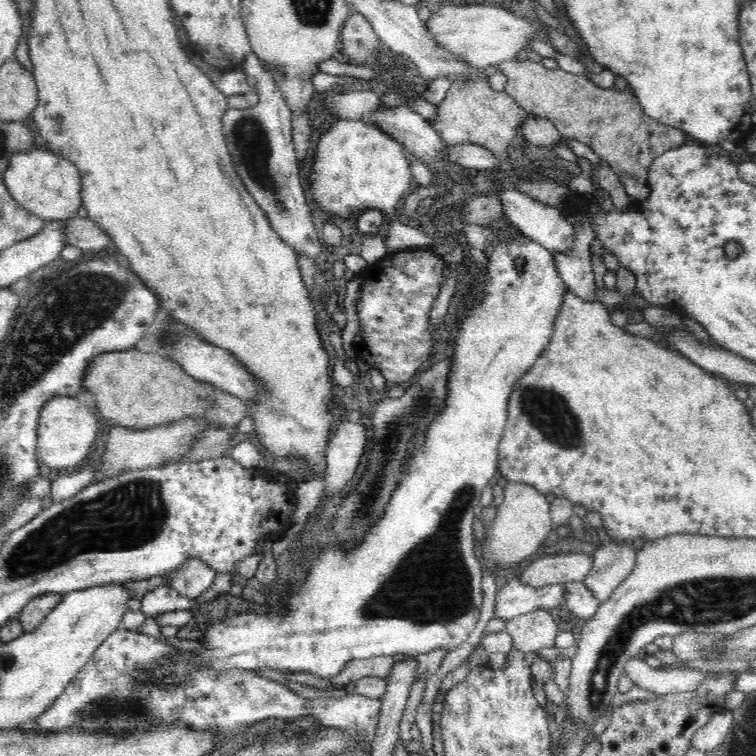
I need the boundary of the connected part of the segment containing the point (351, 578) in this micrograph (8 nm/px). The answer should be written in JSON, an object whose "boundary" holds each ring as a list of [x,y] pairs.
{"boundary":[[[502,212],[502,216],[498,220],[492,220],[488,222],[488,227],[496,229],[500,233],[500,242],[498,244],[488,244],[486,250],[482,250],[484,254],[489,258],[489,265],[485,268],[484,276],[484,294],[480,296],[480,302],[474,302],[474,308],[468,312],[468,318],[464,320],[462,324],[462,330],[456,338],[456,352],[450,357],[452,360],[451,372],[449,373],[448,380],[448,401],[447,406],[444,407],[442,412],[438,412],[437,420],[433,421],[428,433],[426,433],[426,442],[423,449],[413,450],[410,459],[406,462],[404,468],[404,476],[400,478],[398,482],[399,486],[392,494],[392,499],[384,516],[376,522],[376,526],[370,528],[370,532],[364,536],[364,540],[354,546],[354,548],[341,548],[341,546],[335,546],[335,544],[329,544],[327,549],[324,549],[319,557],[312,559],[312,562],[304,569],[304,580],[299,586],[299,590],[296,587],[291,587],[289,590],[289,599],[284,600],[287,602],[287,611],[280,611],[274,613],[268,611],[263,614],[257,612],[244,612],[234,614],[214,624],[213,628],[208,628],[209,632],[206,637],[198,639],[205,643],[205,648],[200,651],[189,652],[188,650],[178,650],[176,654],[166,654],[158,660],[154,660],[154,670],[150,674],[142,672],[138,679],[140,681],[145,679],[148,675],[152,677],[152,683],[154,685],[160,685],[160,687],[169,687],[174,683],[178,684],[180,681],[185,681],[187,676],[198,668],[204,667],[204,669],[212,669],[212,671],[225,671],[226,669],[244,669],[245,671],[253,671],[254,668],[276,668],[276,670],[286,670],[289,672],[310,672],[317,674],[320,678],[336,678],[344,666],[352,660],[362,660],[377,656],[394,656],[394,654],[406,654],[416,656],[418,654],[426,654],[426,652],[434,652],[438,648],[445,648],[447,652],[454,652],[456,648],[460,648],[466,640],[468,640],[476,624],[478,624],[478,618],[480,616],[480,608],[484,604],[484,592],[482,591],[482,571],[480,568],[480,561],[476,559],[474,555],[474,528],[472,528],[472,522],[474,522],[474,509],[480,507],[480,499],[484,488],[486,488],[488,482],[494,478],[494,473],[499,468],[499,442],[502,441],[504,430],[508,421],[507,408],[509,406],[509,399],[512,392],[515,392],[518,382],[532,369],[532,366],[538,361],[538,358],[544,353],[544,348],[548,344],[548,340],[552,338],[552,332],[554,332],[554,322],[556,322],[556,316],[564,304],[564,296],[568,292],[569,288],[564,283],[564,279],[560,278],[560,273],[556,269],[556,263],[554,263],[554,255],[541,244],[534,242],[532,239],[520,236],[520,238],[513,238],[514,224],[508,220],[505,216],[505,212]]]}

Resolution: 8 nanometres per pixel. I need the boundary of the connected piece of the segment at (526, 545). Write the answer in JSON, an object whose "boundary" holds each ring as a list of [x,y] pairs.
{"boundary":[[[508,482],[504,488],[504,503],[497,508],[495,520],[486,529],[486,540],[479,542],[485,564],[492,574],[496,563],[505,566],[509,572],[516,572],[522,569],[522,567],[518,569],[520,562],[532,558],[538,552],[538,548],[548,538],[550,531],[555,528],[550,507],[551,503],[532,486]]]}

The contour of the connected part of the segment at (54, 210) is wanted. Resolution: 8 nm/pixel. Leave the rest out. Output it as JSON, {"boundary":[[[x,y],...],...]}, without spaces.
{"boundary":[[[34,144],[27,151],[17,152],[12,156],[10,166],[2,174],[3,183],[19,206],[45,222],[76,217],[78,209],[83,205],[78,167],[45,146]]]}

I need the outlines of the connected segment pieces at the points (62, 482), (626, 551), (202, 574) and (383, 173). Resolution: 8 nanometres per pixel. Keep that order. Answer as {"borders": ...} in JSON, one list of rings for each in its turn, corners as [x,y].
{"borders":[[[[95,466],[86,467],[80,472],[56,472],[51,479],[52,503],[59,504],[68,498],[73,498],[88,487],[94,477]]],[[[631,543],[597,545],[592,551],[593,565],[584,584],[601,603],[608,600],[635,567],[637,551]]],[[[190,556],[180,568],[164,574],[168,580],[164,585],[174,587],[180,595],[195,600],[202,592],[212,588],[216,573],[197,556]]],[[[340,119],[317,143],[313,169],[308,175],[312,198],[329,216],[349,218],[352,212],[366,209],[378,209],[392,216],[396,204],[414,183],[409,156],[400,141],[374,123]]]]}

